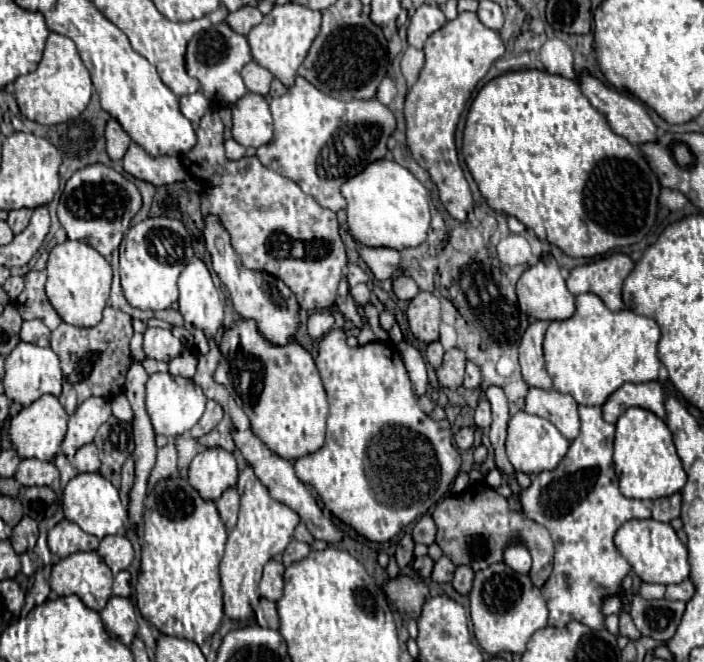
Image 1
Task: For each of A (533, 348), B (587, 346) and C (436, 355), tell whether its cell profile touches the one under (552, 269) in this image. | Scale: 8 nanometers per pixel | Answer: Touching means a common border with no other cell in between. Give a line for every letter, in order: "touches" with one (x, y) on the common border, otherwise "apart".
A: touches (540, 319)
B: touches (567, 317)
C: apart

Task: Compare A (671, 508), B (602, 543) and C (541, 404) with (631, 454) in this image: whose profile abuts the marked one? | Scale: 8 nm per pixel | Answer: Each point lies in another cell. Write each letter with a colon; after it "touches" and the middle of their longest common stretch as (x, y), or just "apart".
A: touches (666, 496)
B: touches (616, 474)
C: apart

